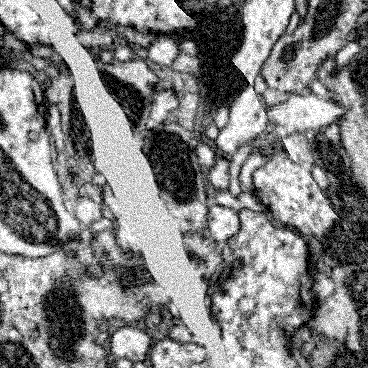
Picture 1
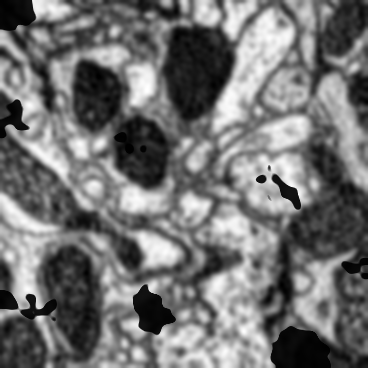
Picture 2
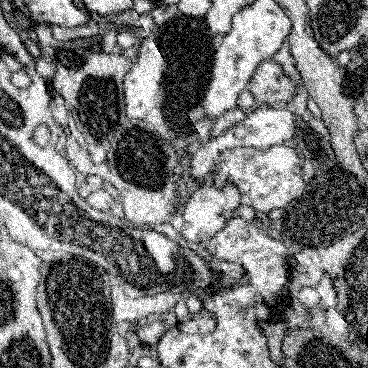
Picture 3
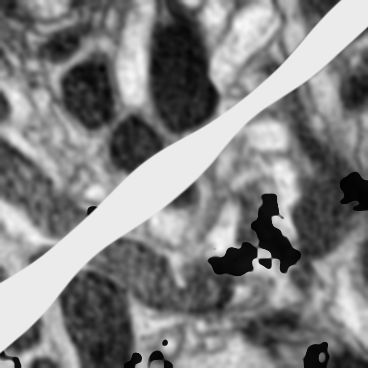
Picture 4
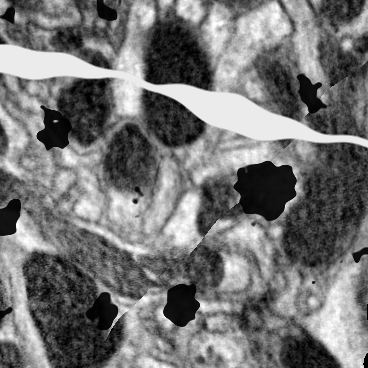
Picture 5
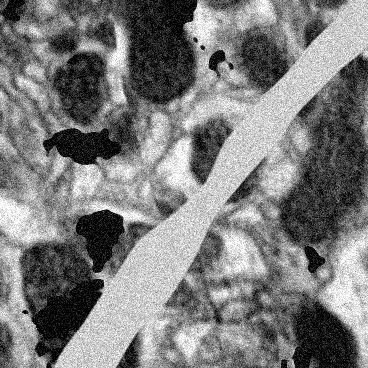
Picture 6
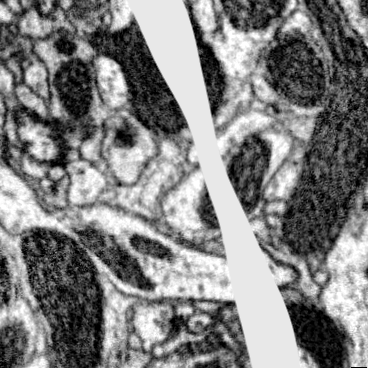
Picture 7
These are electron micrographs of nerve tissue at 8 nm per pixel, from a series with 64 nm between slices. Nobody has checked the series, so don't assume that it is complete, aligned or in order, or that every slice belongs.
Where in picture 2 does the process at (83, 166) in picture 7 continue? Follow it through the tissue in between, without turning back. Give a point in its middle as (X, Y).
(94, 188)

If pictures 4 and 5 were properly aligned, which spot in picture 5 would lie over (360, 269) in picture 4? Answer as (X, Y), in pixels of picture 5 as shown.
(355, 286)

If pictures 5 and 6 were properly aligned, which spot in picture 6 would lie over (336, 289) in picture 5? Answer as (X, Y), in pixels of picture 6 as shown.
(345, 262)

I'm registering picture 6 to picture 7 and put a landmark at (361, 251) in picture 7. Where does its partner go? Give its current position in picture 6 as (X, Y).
(364, 242)

